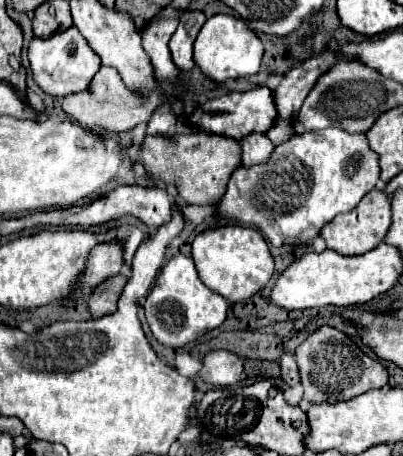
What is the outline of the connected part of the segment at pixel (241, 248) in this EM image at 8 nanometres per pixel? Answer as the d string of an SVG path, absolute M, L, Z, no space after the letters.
M219 225L201 231L193 241L191 253L201 281L231 301L243 301L267 285L273 275L273 257L263 235L241 225Z

